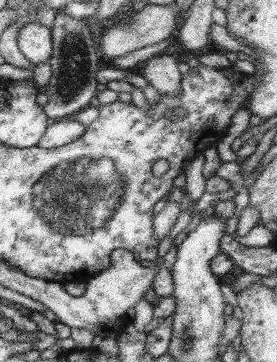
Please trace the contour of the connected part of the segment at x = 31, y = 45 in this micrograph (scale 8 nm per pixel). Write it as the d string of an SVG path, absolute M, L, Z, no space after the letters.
M27 24L17 34L19 52L35 66L37 62L47 62L53 56L51 28L39 24Z

